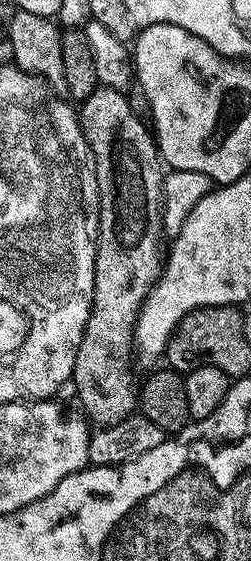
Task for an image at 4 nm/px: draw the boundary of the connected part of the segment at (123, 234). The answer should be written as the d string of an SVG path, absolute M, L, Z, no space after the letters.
M96 86L95 90L78 104L77 114L79 116L79 127L83 131L85 141L91 150L91 159L95 163L95 176L97 177L97 193L99 194L99 210L97 212L97 222L93 227L95 237L95 272L93 273L93 299L91 301L91 312L89 319L83 329L81 345L77 349L75 358L75 374L73 384L75 391L79 394L79 403L83 406L83 411L88 415L86 418L92 424L99 427L108 427L117 421L127 418L137 407L137 387L131 384L131 363L127 358L133 355L133 326L138 311L142 306L143 298L148 294L152 284L159 276L161 270L161 251L159 255L159 239L161 240L161 200L163 197L163 176L165 174L164 164L159 158L159 148L155 141L155 136L149 130L148 124L138 119L137 115L129 109L129 101L122 91L114 91L112 87Z

